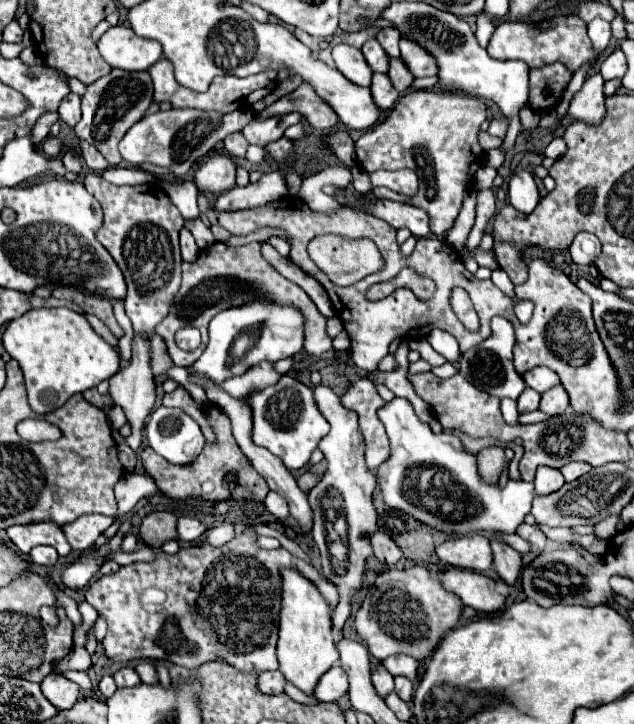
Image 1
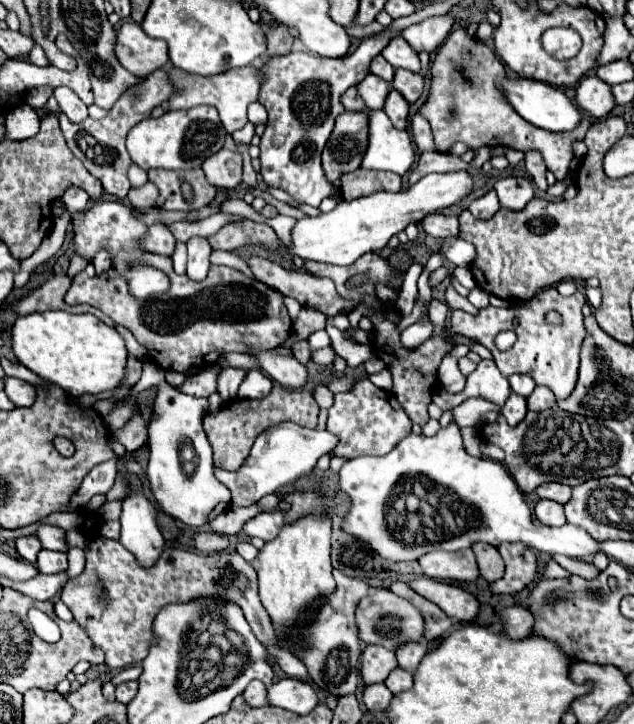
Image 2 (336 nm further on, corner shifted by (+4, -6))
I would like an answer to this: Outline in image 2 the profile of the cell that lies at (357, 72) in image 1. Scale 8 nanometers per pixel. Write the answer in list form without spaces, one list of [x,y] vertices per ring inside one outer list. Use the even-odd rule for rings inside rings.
[[[367,74],[367,76],[357,84],[359,96],[365,100],[367,108],[371,108],[371,110],[383,106],[389,90],[391,90],[391,86],[389,86],[385,80],[381,80],[379,76],[375,76],[375,74]]]

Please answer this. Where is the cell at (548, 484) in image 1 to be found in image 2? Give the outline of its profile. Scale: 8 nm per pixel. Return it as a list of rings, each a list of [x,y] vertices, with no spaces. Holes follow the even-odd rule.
[[[543,498],[535,504],[535,516],[539,522],[547,526],[563,526],[567,522],[563,514],[563,506],[551,500],[543,500]]]

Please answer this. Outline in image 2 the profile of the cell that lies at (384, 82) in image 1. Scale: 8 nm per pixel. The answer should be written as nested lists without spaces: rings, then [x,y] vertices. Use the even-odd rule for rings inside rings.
[[[391,90],[387,94],[387,100],[385,100],[385,106],[383,110],[387,112],[387,116],[391,118],[393,126],[395,128],[407,128],[407,114],[409,114],[409,104],[407,100],[397,92],[397,90]]]

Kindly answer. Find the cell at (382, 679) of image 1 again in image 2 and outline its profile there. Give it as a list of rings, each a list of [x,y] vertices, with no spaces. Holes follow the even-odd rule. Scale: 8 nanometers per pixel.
[[[367,646],[361,654],[361,676],[367,686],[385,682],[389,672],[397,668],[395,654],[383,646]]]

